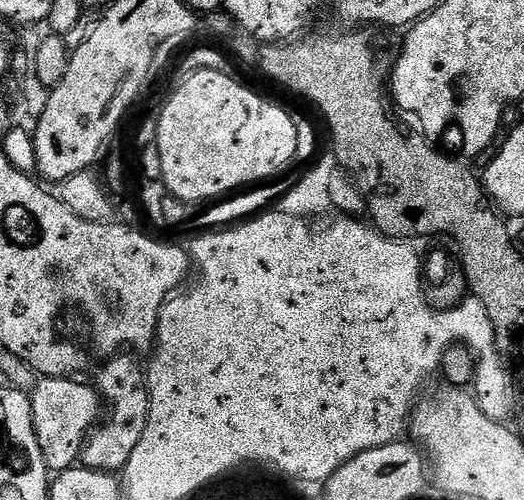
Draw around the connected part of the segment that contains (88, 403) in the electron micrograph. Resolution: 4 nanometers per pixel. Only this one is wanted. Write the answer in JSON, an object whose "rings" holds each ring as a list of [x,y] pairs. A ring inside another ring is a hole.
{"rings":[[[41,377],[38,385],[31,389],[35,435],[39,439],[39,451],[43,451],[43,463],[47,463],[50,474],[56,475],[74,468],[81,460],[81,448],[103,417],[103,398],[92,384],[84,385],[81,379],[71,377]]]}

